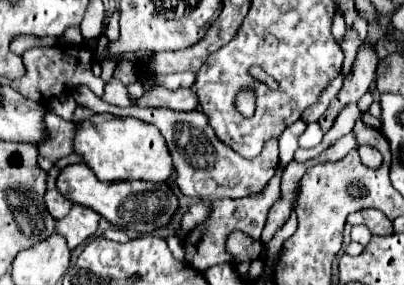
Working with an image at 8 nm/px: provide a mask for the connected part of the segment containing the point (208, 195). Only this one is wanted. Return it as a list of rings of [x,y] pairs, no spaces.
[[[81,86],[73,92],[73,98],[79,106],[85,106],[93,112],[113,112],[119,116],[135,116],[143,122],[149,122],[159,128],[161,136],[167,142],[169,154],[173,158],[175,166],[175,182],[179,190],[189,196],[189,198],[199,198],[205,202],[211,200],[221,200],[221,198],[245,198],[251,194],[259,194],[263,186],[271,180],[271,176],[277,170],[277,142],[269,140],[263,148],[263,152],[247,160],[239,154],[235,154],[227,144],[221,144],[213,132],[213,128],[207,122],[207,116],[199,110],[191,112],[175,112],[175,110],[165,110],[165,108],[141,108],[141,106],[131,106],[131,108],[117,108],[111,104],[105,104],[101,98],[97,98],[87,86]]]

